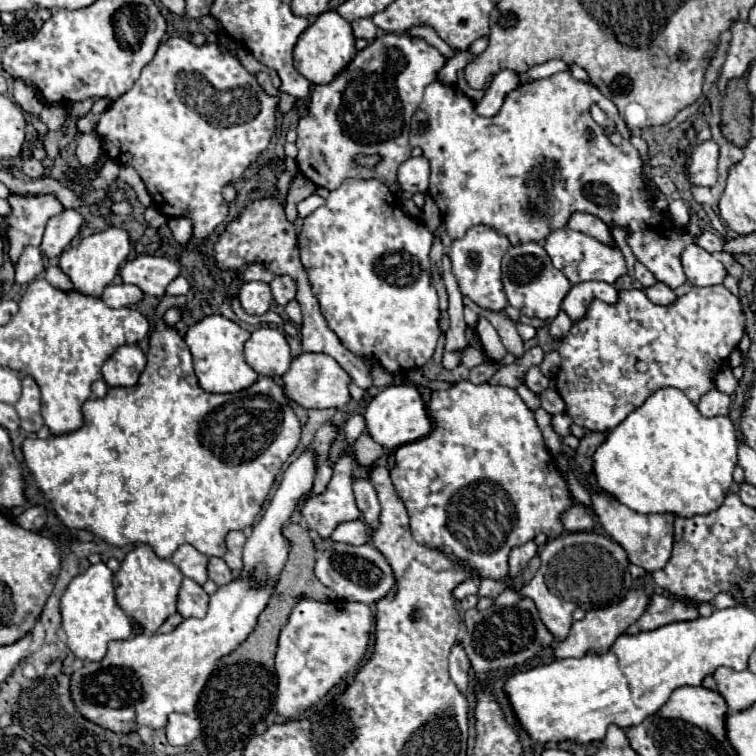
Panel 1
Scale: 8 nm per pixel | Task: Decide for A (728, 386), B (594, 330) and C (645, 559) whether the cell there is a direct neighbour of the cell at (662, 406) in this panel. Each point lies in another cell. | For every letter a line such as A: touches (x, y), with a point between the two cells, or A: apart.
A: apart
B: touches (649, 396)
C: touches (632, 508)

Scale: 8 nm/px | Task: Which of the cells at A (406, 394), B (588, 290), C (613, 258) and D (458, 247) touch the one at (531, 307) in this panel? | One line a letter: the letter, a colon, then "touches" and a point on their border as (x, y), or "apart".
A: apart
B: touches (565, 296)
C: touches (553, 264)
D: touches (501, 276)

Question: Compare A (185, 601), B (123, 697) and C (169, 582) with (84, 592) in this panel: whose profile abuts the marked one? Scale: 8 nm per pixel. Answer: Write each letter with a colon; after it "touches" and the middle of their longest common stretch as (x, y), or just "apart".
A: apart
B: touches (106, 649)
C: touches (117, 601)

